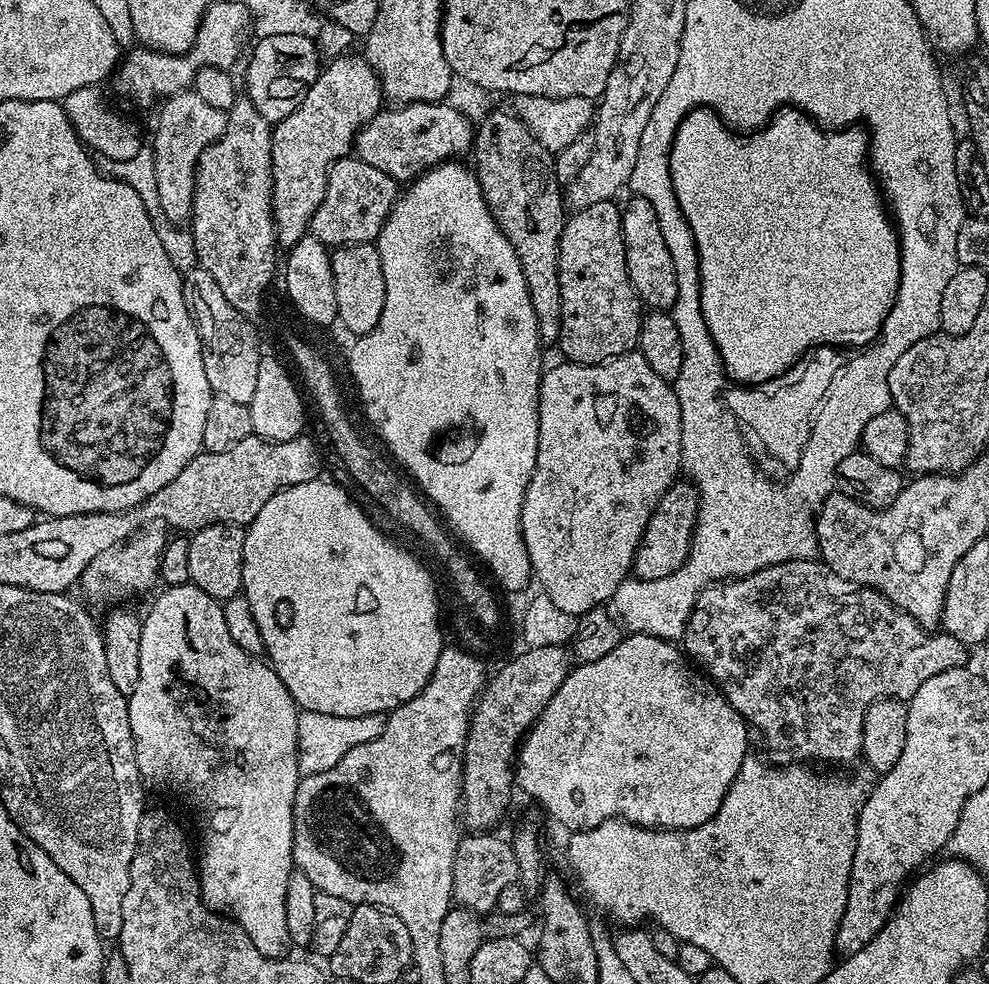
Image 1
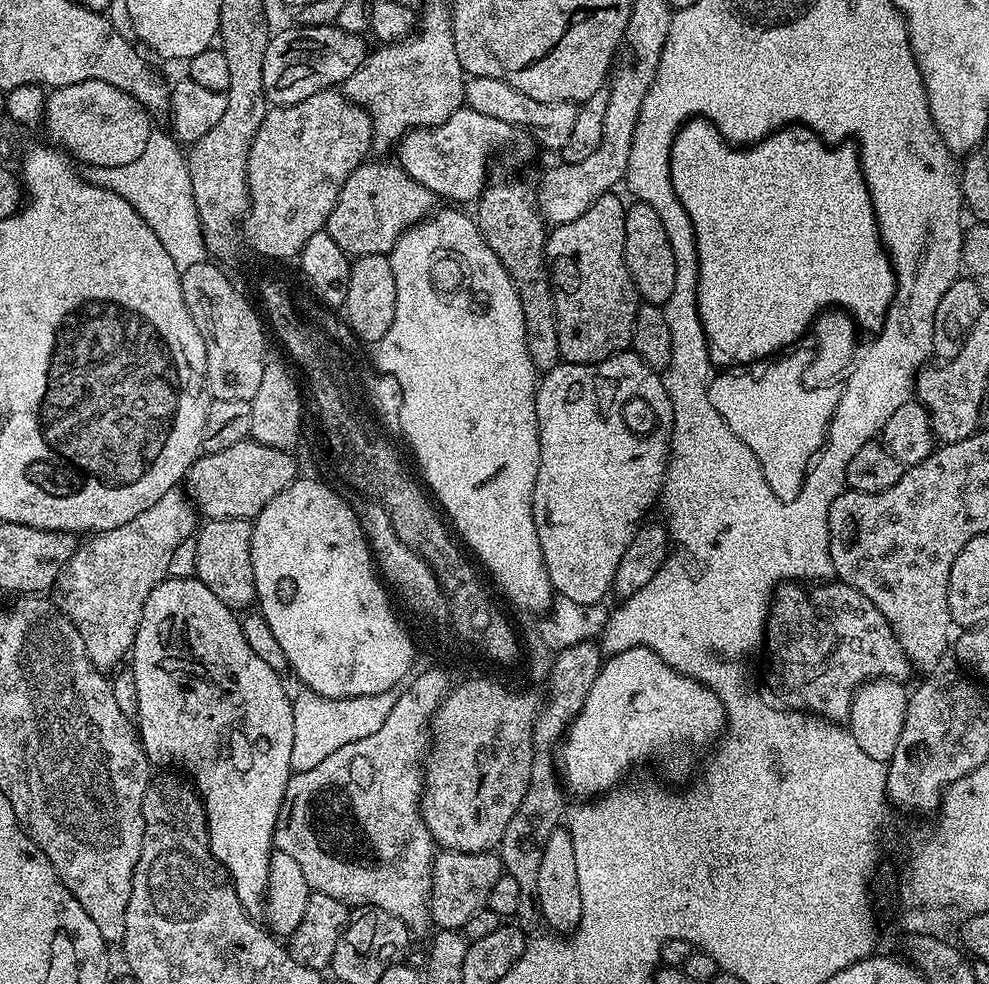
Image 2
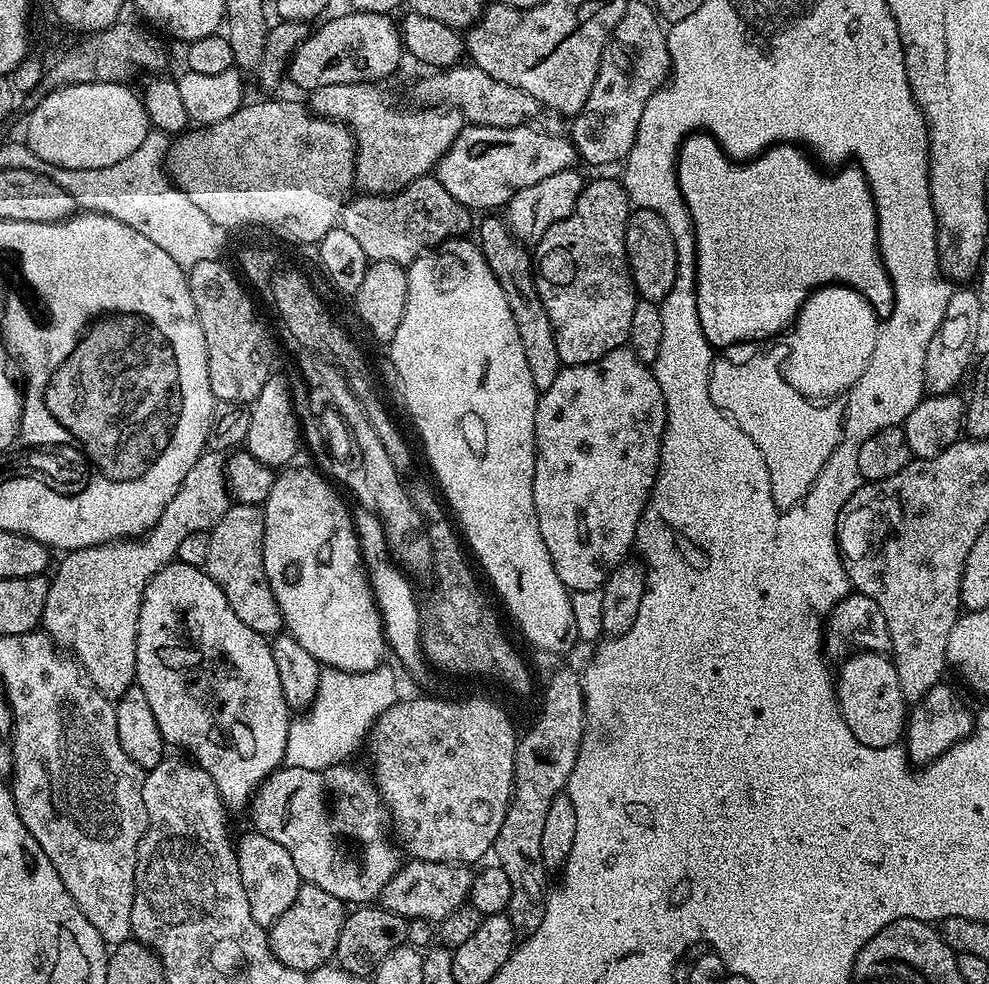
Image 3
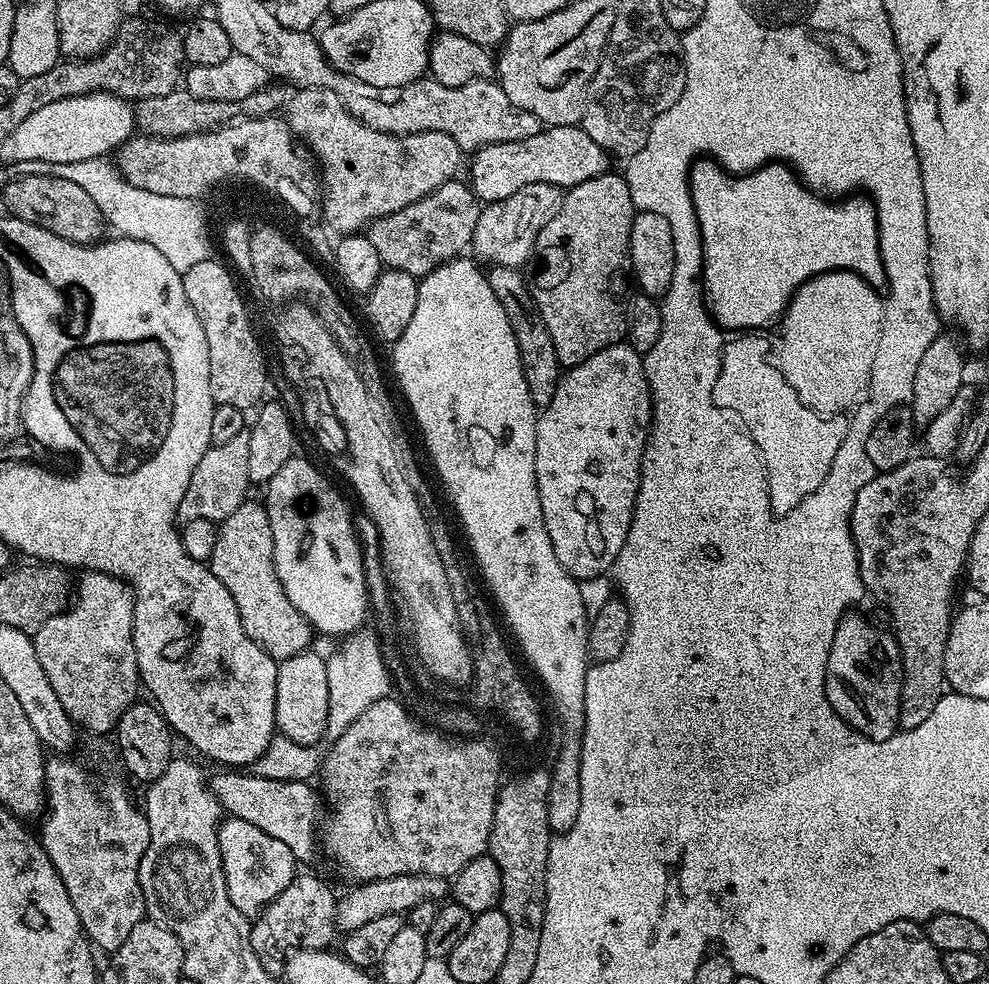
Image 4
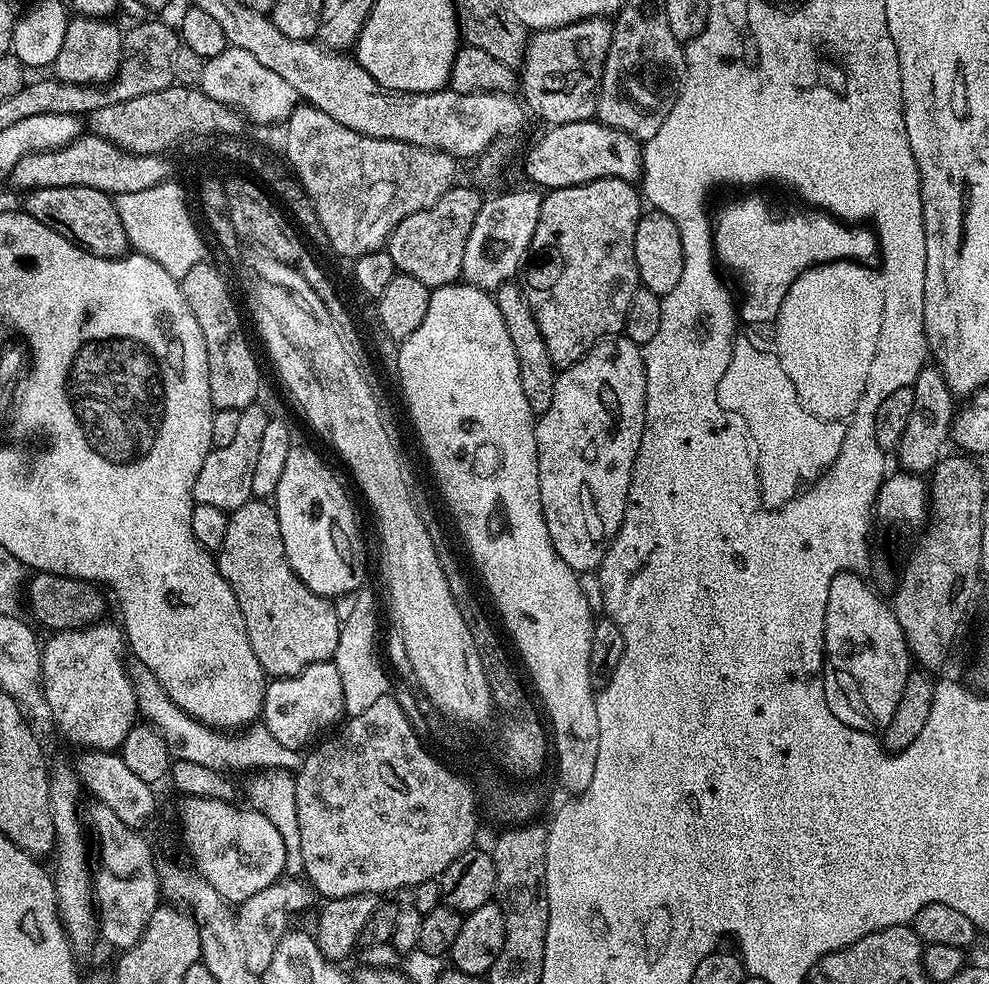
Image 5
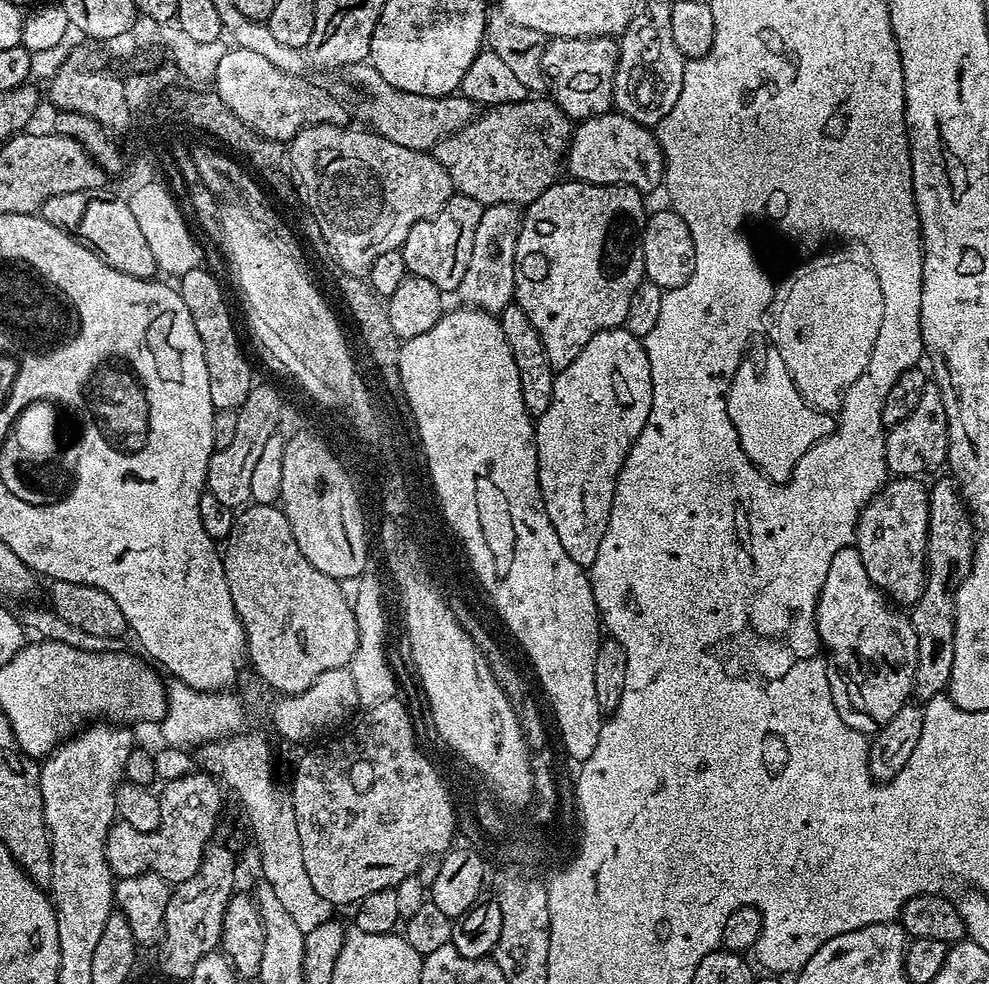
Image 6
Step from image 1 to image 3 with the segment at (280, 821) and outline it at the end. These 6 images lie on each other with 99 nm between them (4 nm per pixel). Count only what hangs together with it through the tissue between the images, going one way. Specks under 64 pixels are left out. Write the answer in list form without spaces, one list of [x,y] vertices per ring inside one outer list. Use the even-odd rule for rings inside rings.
[[[173,562],[165,566],[160,572],[155,572],[152,576],[152,580],[146,586],[144,591],[144,597],[142,598],[142,606],[140,607],[140,617],[138,618],[138,650],[136,651],[136,684],[142,690],[142,694],[146,694],[147,701],[150,702],[150,710],[154,710],[154,719],[158,722],[158,730],[162,734],[165,745],[171,746],[172,744],[176,748],[185,748],[187,755],[201,768],[206,770],[206,774],[210,774],[210,778],[214,778],[214,782],[218,786],[218,794],[224,799],[224,807],[229,810],[235,810],[235,808],[249,807],[250,801],[255,797],[258,786],[263,784],[264,779],[267,778],[270,773],[275,772],[277,768],[281,767],[284,762],[284,751],[286,750],[286,734],[288,733],[288,725],[290,723],[290,709],[286,702],[286,698],[283,697],[282,685],[278,680],[278,669],[274,666],[274,654],[272,653],[271,643],[260,633],[250,630],[250,626],[246,626],[246,622],[242,622],[238,618],[238,614],[234,614],[234,610],[230,610],[230,602],[226,602],[226,594],[222,594],[222,590],[214,582],[214,578],[208,576],[207,571],[204,568],[195,568],[194,566],[186,566],[179,562]]]

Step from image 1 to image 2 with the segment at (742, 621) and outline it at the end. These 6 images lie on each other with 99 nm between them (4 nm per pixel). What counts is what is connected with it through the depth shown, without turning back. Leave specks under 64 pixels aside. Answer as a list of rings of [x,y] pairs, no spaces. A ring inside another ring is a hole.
[[[781,582],[768,606],[766,648],[772,651],[776,684],[784,695],[783,703],[789,709],[803,710],[833,722],[847,721],[854,694],[863,684],[883,679],[904,682],[914,672],[890,622],[882,618],[882,610],[866,594],[854,590],[854,586],[839,582]]]

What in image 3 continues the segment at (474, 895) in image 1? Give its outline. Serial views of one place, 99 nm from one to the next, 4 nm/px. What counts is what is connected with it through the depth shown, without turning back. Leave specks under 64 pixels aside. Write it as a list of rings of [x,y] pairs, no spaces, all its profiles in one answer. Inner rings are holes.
[[[409,859],[380,892],[378,904],[407,921],[441,922],[468,904],[473,875],[473,869],[462,864]]]

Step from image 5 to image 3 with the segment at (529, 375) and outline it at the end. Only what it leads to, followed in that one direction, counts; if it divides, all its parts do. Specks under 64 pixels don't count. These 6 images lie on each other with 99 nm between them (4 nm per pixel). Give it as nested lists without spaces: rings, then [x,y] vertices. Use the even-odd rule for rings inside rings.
[[[499,215],[485,216],[488,217],[480,224],[478,243],[490,270],[494,270],[494,278],[498,278],[498,286],[502,286],[502,291],[506,294],[506,302],[510,302],[510,314],[514,314],[518,338],[522,338],[522,350],[526,354],[526,363],[530,365],[530,378],[534,378],[537,393],[542,393],[550,390],[550,385],[554,383],[554,378],[558,378],[562,365],[558,358],[558,346],[554,342],[552,323],[536,289],[534,256],[516,239]]]

